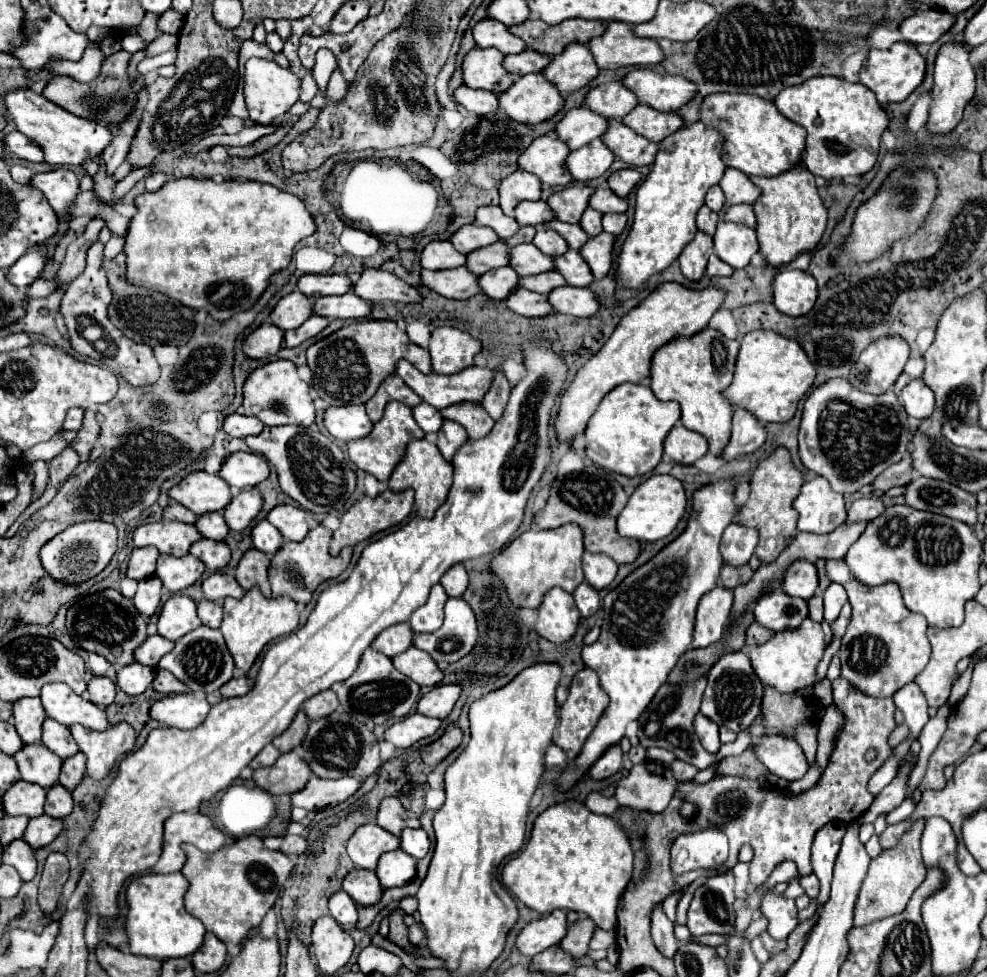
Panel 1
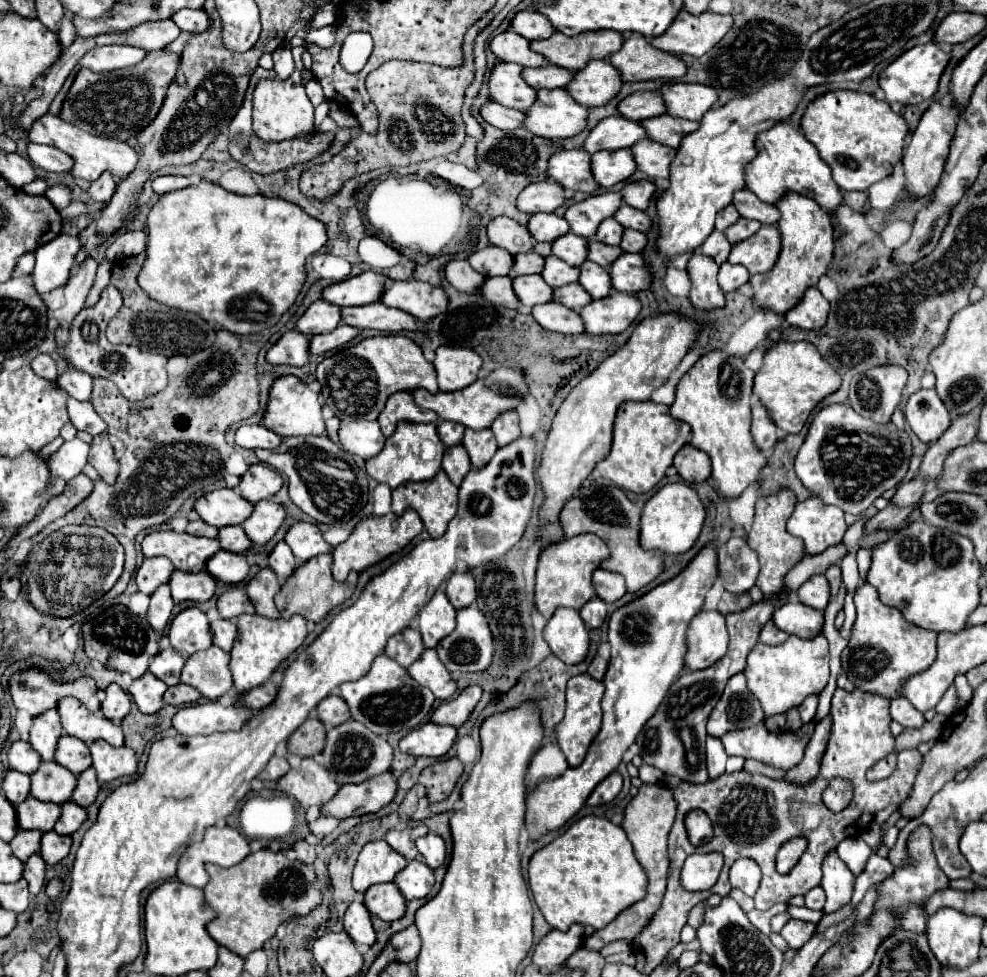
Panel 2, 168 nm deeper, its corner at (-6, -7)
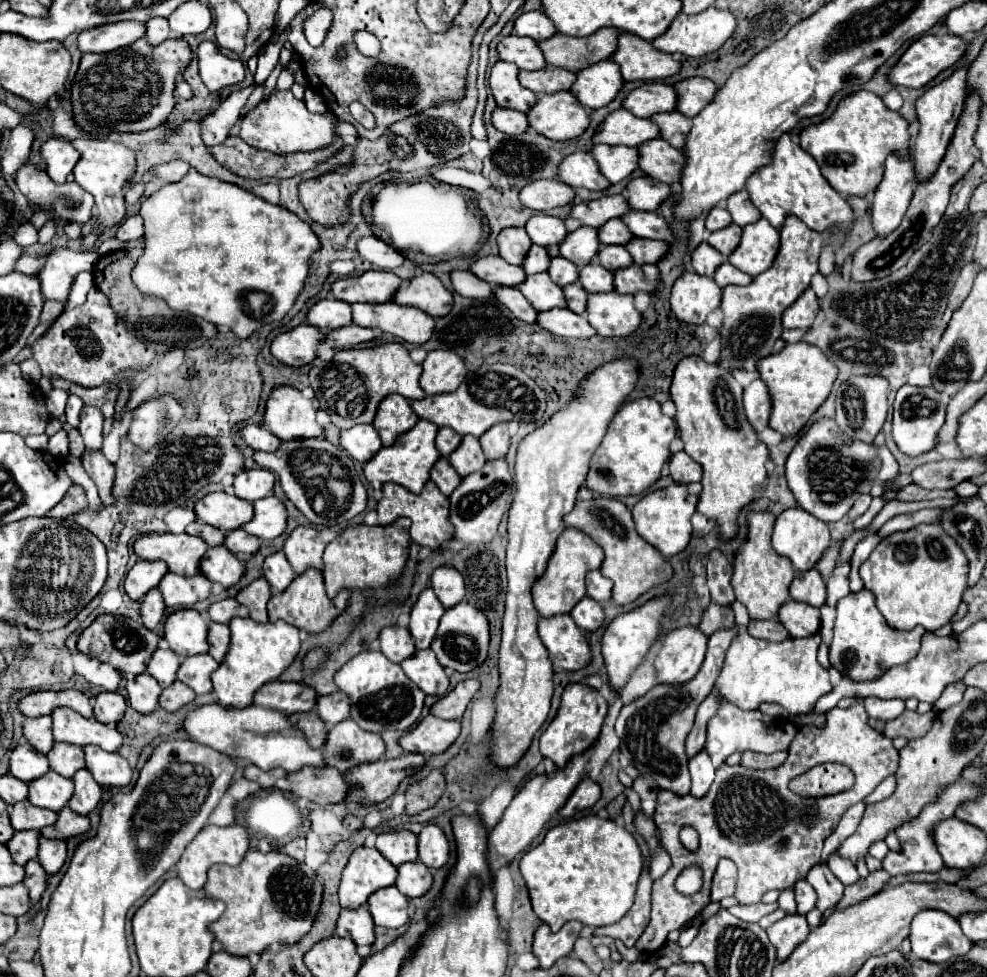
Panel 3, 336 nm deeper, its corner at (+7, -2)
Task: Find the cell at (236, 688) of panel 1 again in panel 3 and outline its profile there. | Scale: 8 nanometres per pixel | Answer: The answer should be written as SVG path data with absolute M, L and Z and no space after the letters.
M268 682L262 690L254 692L254 704L274 708L286 714L310 712L316 704L316 692L300 682Z

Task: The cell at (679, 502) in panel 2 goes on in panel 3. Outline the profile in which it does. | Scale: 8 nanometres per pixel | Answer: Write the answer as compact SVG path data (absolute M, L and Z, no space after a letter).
M672 484L668 488L660 488L660 490L652 490L648 492L634 508L632 508L632 518L636 522L636 530L638 534L650 542L652 546L656 546L664 556L674 556L678 552L682 552L692 536L692 524L690 518L696 510L696 502L698 498L692 496L684 484Z

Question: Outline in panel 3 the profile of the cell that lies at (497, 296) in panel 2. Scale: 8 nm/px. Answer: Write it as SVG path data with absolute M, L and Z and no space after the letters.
M494 286L492 288L496 302L500 302L502 306L506 306L516 318L534 324L536 322L536 310L532 308L532 304L516 290L516 288L508 288L508 286Z

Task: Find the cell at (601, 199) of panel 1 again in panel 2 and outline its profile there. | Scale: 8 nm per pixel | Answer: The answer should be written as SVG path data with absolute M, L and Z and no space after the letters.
M623 205L619 209L619 215L615 215L615 219L625 229L637 229L637 231L643 231L643 233L647 233L651 229L651 219L647 217L647 213L639 211L639 209L633 209L629 205Z

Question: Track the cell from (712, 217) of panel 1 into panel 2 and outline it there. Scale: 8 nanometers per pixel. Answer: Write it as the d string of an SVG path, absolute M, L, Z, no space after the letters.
M713 231L707 237L707 241L701 245L701 253L711 257L711 259L715 259L715 263L721 265L721 263L727 261L727 257L731 253L731 243L727 243L727 237L723 233Z

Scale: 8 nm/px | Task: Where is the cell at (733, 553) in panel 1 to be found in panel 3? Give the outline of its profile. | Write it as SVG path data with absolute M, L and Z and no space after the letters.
M712 550L708 554L708 588L712 602L722 606L734 602L732 572L734 566L726 554L722 554L720 550Z

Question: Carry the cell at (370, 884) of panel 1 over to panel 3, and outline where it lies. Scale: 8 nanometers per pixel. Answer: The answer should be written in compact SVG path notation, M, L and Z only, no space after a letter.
M388 886L370 894L368 910L376 926L400 928L408 920L408 900L396 886Z

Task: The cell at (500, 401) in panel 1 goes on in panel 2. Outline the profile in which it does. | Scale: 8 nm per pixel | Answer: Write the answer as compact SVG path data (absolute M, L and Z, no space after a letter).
M505 411L499 419L495 419L491 431L493 431L495 441L497 441L499 447L505 447L511 441L519 439L521 433L519 433L519 417L517 417L517 413L515 411Z

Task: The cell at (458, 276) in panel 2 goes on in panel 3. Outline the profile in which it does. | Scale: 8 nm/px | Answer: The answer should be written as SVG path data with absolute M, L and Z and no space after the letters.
M452 270L450 282L460 296L466 296L466 298L490 298L492 296L492 286L488 282L482 282L470 270Z

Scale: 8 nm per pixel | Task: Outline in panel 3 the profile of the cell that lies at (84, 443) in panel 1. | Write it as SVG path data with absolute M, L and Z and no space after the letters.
M84 450L80 460L82 460L82 466L88 472L88 476L98 486L102 504L106 504L106 506L112 504L110 490L112 490L112 482L114 482L114 466L104 458L104 454L100 450Z

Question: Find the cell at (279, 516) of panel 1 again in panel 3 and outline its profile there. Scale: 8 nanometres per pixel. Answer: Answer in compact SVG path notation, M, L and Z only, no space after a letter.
M298 526L284 540L284 554L296 574L302 574L306 568L322 570L324 542L318 536L318 530L312 526Z

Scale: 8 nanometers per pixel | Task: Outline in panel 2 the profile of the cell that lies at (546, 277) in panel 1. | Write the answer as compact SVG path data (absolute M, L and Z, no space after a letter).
M571 283L567 287L555 289L555 301L559 301L561 305L565 305L565 307L569 307L573 311L579 311L581 307L589 305L593 299L579 283Z

